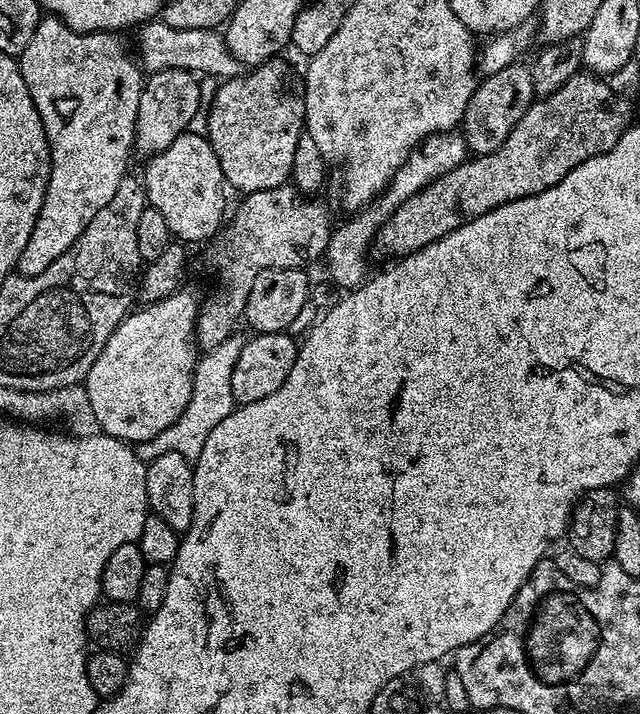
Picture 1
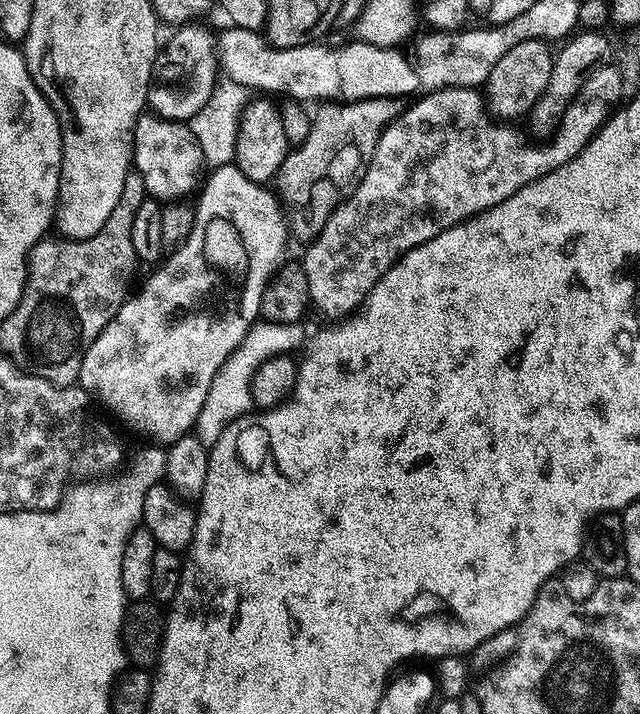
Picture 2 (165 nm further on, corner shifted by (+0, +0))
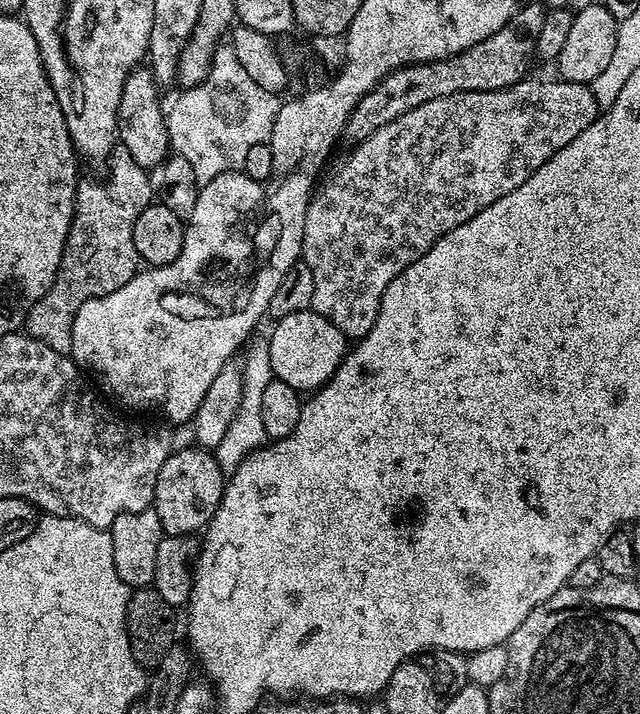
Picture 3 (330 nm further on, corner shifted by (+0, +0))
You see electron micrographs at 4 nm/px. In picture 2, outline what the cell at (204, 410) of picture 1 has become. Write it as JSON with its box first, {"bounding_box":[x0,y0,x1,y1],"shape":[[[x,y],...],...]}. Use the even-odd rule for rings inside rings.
{"bounding_box":[195,320,307,449],"shape":[[[258,320],[252,324],[250,331],[238,344],[230,357],[219,367],[218,373],[214,374],[214,379],[207,390],[206,402],[203,403],[202,410],[196,419],[195,431],[200,437],[204,448],[211,449],[214,443],[218,442],[222,431],[232,421],[236,421],[240,416],[247,415],[253,407],[252,402],[252,376],[256,373],[256,368],[270,357],[285,355],[299,351],[307,341],[306,324],[296,321],[290,324],[270,323],[265,320]]]}

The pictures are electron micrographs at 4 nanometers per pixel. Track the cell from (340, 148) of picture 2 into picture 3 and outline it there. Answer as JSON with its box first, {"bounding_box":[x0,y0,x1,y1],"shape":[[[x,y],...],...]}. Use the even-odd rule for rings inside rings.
{"bounding_box":[346,3,545,142],"shape":[[[525,3],[516,11],[514,18],[502,26],[502,30],[490,34],[490,38],[482,38],[478,46],[470,46],[470,50],[462,50],[441,60],[405,64],[397,68],[356,103],[348,118],[346,136],[352,142],[362,141],[374,134],[374,130],[382,130],[382,126],[394,122],[394,118],[402,118],[402,114],[418,106],[426,106],[426,102],[434,102],[434,98],[463,92],[499,92],[502,88],[520,83],[525,79],[528,59],[533,59],[545,11],[545,5]]]}

